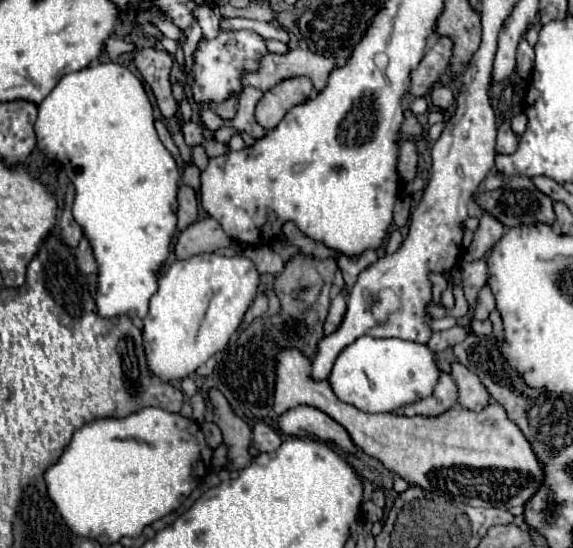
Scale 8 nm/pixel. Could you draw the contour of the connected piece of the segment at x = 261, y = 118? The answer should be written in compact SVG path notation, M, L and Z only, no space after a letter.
M293 76L281 80L277 86L269 88L263 98L257 102L255 118L265 130L273 130L285 116L285 112L303 102L305 98L313 96L315 88L307 76Z

